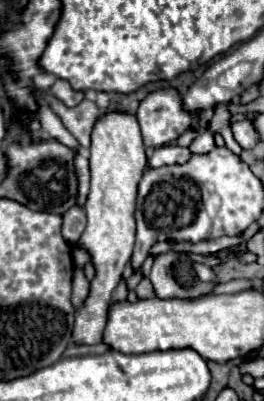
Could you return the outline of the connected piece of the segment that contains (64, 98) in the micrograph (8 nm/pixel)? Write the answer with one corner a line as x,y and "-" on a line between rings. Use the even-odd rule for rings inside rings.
58,79
58,81
50,87
50,91
52,91
64,105
68,105
68,107
74,107
74,105
78,105
78,103
84,99
84,91
74,91
74,89
70,87
70,83
64,81
64,79

